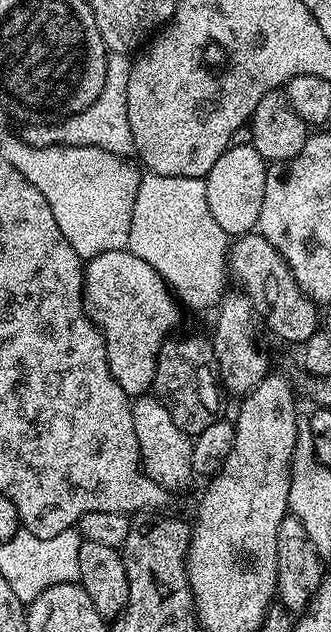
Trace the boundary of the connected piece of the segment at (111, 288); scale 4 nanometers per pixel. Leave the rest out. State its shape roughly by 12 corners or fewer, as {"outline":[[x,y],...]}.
{"outline":[[127,248],[87,258],[84,296],[110,375],[135,399],[180,321]]}

